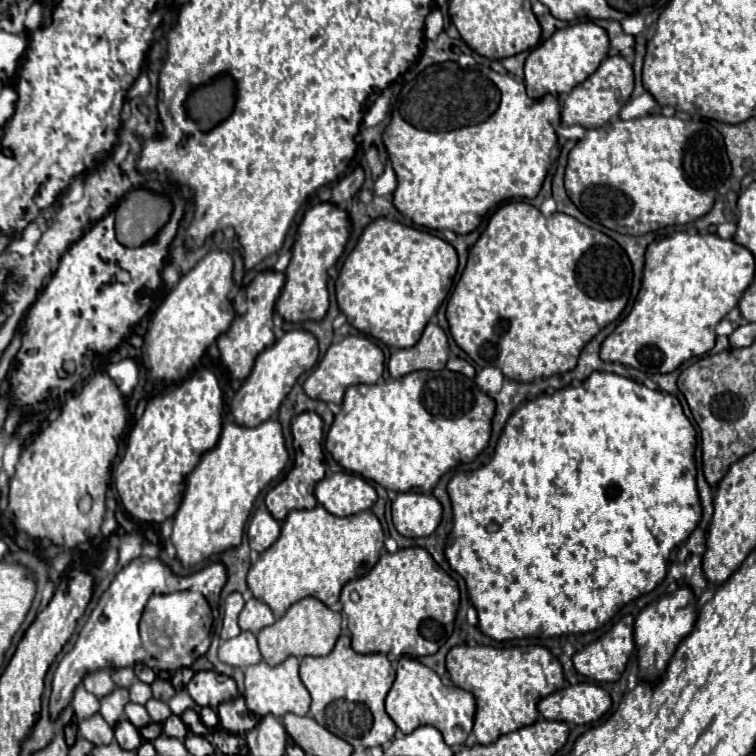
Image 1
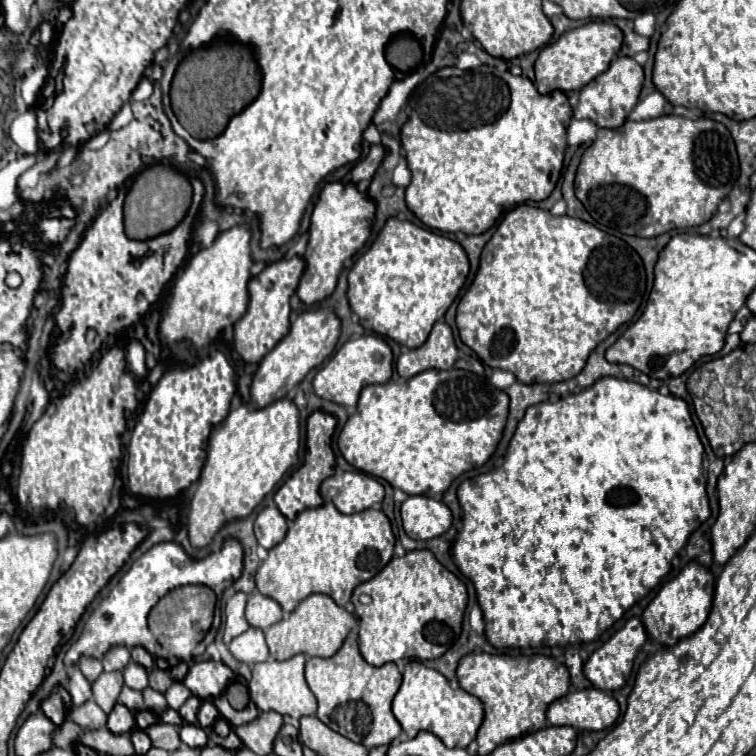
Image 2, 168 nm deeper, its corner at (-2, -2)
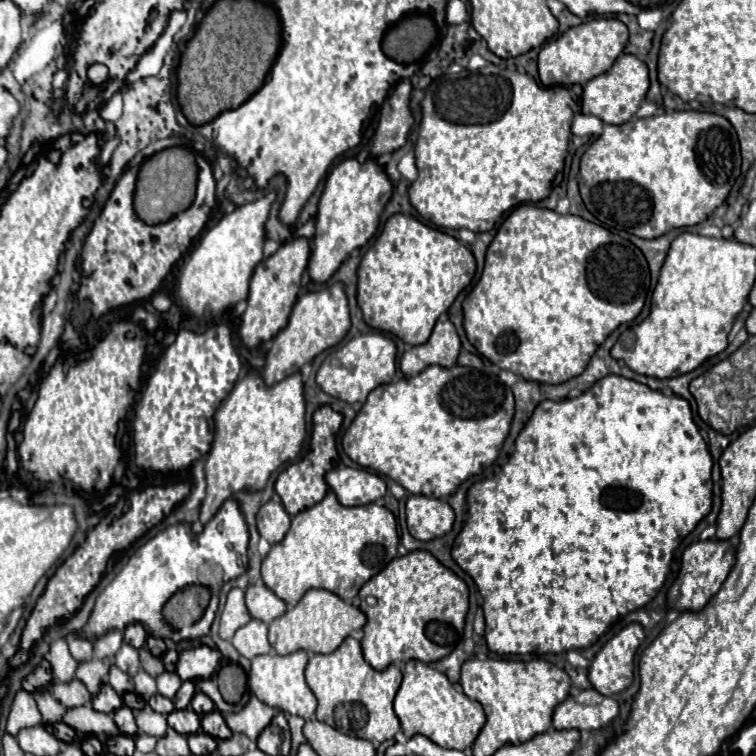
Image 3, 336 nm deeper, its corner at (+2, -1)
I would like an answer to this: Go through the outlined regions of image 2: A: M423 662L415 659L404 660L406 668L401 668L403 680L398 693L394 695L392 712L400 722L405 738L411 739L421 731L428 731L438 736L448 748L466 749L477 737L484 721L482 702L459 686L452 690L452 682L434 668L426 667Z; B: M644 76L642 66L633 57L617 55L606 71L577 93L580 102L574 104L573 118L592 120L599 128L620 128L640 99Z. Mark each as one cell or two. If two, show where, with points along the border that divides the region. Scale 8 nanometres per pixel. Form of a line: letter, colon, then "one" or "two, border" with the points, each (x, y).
A: one
B: one

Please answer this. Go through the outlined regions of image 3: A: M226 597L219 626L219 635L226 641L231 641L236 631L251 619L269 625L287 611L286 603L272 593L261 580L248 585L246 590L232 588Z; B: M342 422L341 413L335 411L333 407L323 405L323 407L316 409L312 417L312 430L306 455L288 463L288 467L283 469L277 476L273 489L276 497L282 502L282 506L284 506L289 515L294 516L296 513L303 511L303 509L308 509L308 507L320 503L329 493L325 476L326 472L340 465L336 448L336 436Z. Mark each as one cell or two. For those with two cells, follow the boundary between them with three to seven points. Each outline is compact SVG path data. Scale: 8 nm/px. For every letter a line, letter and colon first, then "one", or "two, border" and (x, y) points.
A: two, border (245, 590), (244, 604), (251, 618)
B: one

